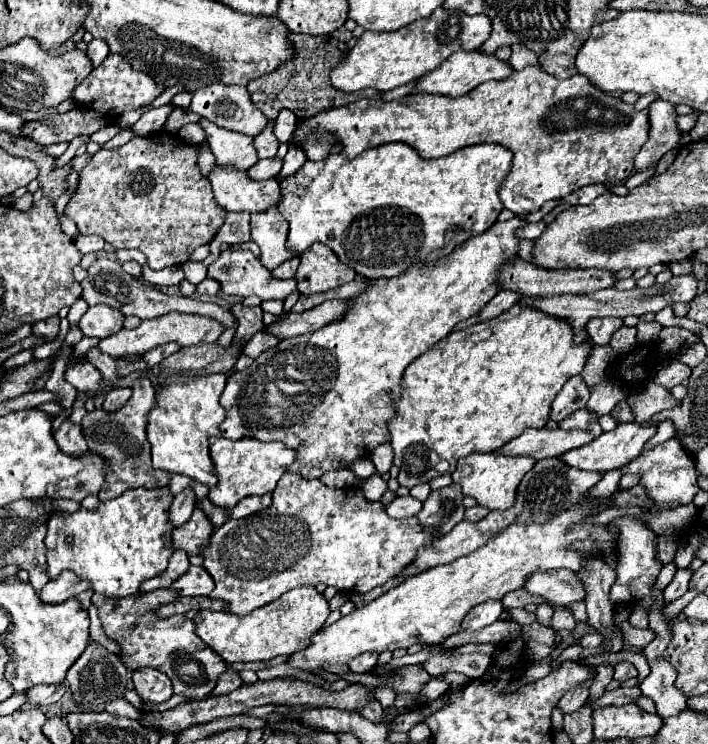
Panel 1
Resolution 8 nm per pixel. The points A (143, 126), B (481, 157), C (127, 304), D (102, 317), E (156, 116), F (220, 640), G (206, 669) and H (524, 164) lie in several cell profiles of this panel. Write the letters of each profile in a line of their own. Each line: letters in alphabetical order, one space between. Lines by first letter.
A E
B
C
D
F
G
H

